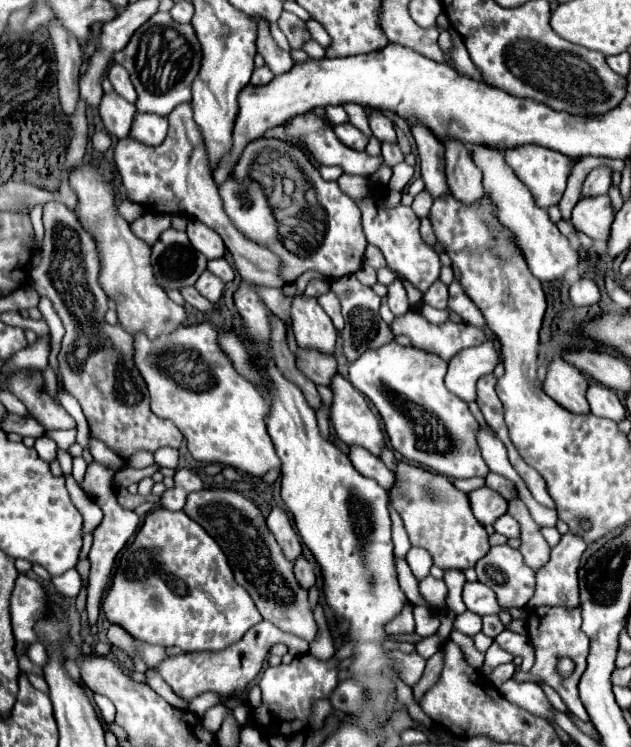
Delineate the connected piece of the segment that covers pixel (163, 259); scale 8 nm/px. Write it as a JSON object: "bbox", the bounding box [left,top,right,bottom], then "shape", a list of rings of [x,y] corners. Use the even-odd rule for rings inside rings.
{"bbox":[152,228,206,290],"shape":[[[168,228],[152,246],[152,266],[156,280],[166,290],[194,286],[200,272],[206,270],[206,256],[196,252],[186,232]]]}

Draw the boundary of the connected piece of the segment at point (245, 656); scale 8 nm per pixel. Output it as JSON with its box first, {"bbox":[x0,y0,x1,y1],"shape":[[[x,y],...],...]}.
{"bbox":[156,620,308,702],"shape":[[[262,620],[260,624],[250,628],[240,642],[228,646],[222,652],[192,652],[192,654],[170,656],[156,670],[172,686],[172,690],[186,702],[190,702],[192,698],[196,698],[198,694],[208,692],[208,690],[218,692],[220,696],[232,696],[232,694],[240,694],[256,678],[256,674],[262,670],[262,662],[266,660],[270,646],[276,642],[288,644],[290,654],[294,654],[294,656],[308,652],[306,640],[286,634],[286,632],[280,632],[274,624]]]}

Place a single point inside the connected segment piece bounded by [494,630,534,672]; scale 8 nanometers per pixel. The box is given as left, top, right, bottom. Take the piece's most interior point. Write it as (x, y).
(517, 644)

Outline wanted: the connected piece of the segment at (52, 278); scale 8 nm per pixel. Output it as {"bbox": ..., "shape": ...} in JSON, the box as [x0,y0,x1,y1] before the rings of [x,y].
{"bbox":[28,202,182,458],"shape":[[[48,202],[44,206],[44,230],[46,236],[42,244],[42,258],[40,264],[30,270],[28,282],[40,296],[46,296],[52,302],[56,314],[60,316],[66,328],[66,334],[62,338],[62,350],[58,354],[58,380],[62,388],[80,402],[92,438],[104,442],[114,454],[124,458],[130,458],[134,452],[140,452],[142,446],[170,446],[178,450],[182,444],[180,430],[170,420],[162,420],[150,410],[148,388],[132,360],[132,336],[124,332],[122,326],[110,326],[104,322],[104,314],[108,310],[108,296],[98,284],[100,258],[96,242],[92,242],[92,236],[82,228],[76,212],[68,210],[60,202]]]}

